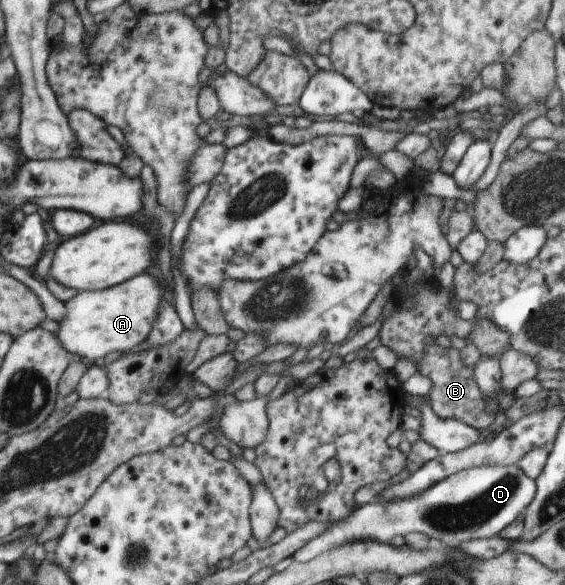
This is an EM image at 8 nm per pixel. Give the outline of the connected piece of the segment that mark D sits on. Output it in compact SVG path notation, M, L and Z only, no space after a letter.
M517 465L465 469L448 476L420 495L383 505L376 500L357 506L345 519L331 524L327 532L307 542L292 557L294 562L303 564L325 551L359 539L390 544L393 536L404 537L409 533L423 533L429 538L438 538L450 547L459 547L467 541L491 538L505 531L517 517L522 516L535 495L536 481Z

